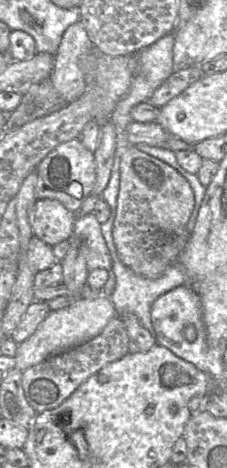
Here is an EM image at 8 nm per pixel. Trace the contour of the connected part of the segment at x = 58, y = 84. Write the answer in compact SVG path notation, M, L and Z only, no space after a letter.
M80 21L70 25L63 34L54 55L50 80L67 104L77 100L85 91L84 74L79 66L81 55L94 48Z

